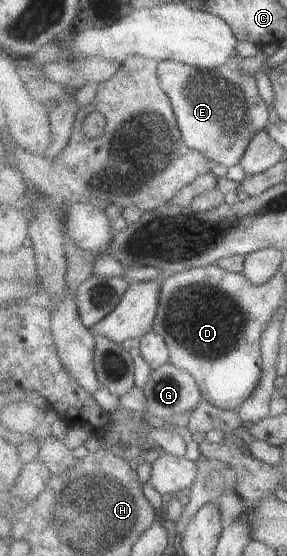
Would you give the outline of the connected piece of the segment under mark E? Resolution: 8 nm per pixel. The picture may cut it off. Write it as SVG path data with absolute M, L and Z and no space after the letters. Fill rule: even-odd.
M233 54L222 68L205 70L168 59L160 62L158 72L189 146L227 168L243 161L254 137L270 124L270 109L262 98L257 78L242 70L242 60L239 54Z

